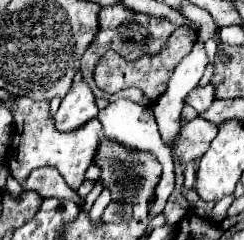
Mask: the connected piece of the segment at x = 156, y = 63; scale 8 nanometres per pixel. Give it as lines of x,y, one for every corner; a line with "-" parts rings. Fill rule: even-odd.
179,27
171,35
169,45
159,55
155,55
155,57
141,57
137,61
126,62
122,60
119,54
110,50
98,61
95,71
93,71
93,79
95,79
97,87
103,89
103,91
107,91
107,93
117,93
117,91
127,89
127,87
137,87
149,99
157,99
161,93
165,93
167,81
169,81
175,65
191,51
191,47
195,45
195,41
197,41
197,35
193,31
189,31
187,27

